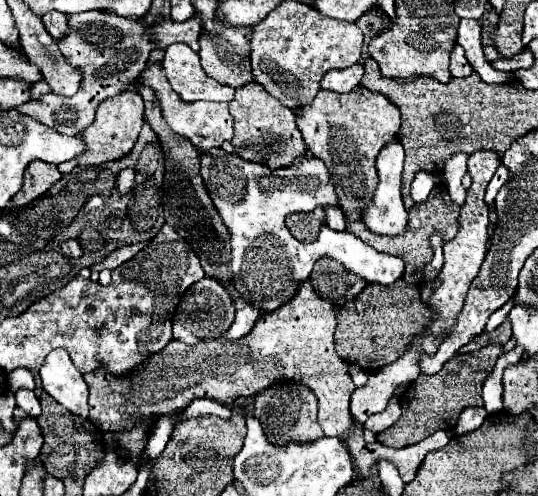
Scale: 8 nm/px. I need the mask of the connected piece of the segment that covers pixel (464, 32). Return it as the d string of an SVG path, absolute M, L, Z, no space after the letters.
M462 18L457 30L457 44L462 46L465 51L465 56L474 68L474 72L480 74L480 78L488 84L502 84L508 82L512 78L512 74L506 72L498 72L496 68L492 68L482 52L482 42L480 42L480 32L482 26L475 19Z

